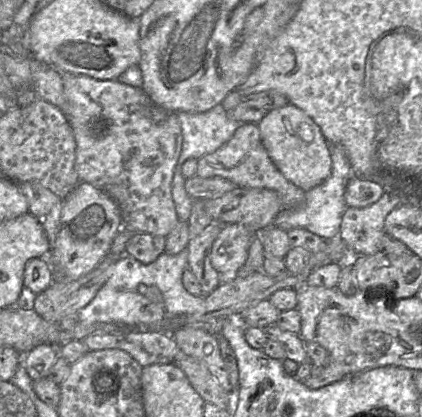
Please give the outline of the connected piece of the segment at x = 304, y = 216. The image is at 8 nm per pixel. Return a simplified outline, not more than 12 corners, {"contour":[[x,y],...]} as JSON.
{"contour":[[329,146],[332,171],[282,209],[272,225],[339,236],[353,170],[344,149]]}

